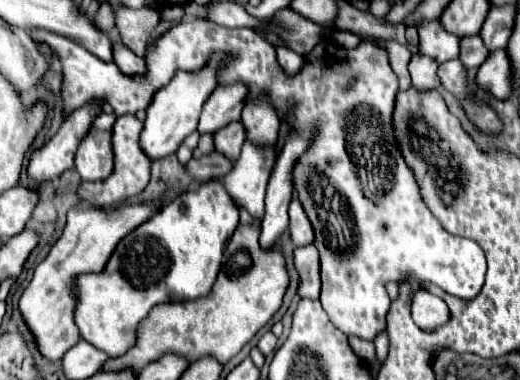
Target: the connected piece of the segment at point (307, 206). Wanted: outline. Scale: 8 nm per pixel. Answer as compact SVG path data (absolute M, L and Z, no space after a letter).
M192 18L194 22L182 22L172 28L168 28L154 44L148 44L146 48L146 74L124 74L116 64L103 62L84 50L78 42L50 34L44 30L30 30L30 36L34 42L46 42L54 54L62 62L64 80L62 80L62 116L66 118L71 111L78 110L82 104L102 98L108 102L114 112L112 114L100 114L100 130L112 130L112 124L116 118L124 114L134 114L138 110L146 110L154 98L154 94L166 86L178 70L186 72L198 72L206 68L210 56L214 52L222 52L226 60L218 70L218 86L228 86L242 82L248 86L246 102L258 98L260 94L268 96L272 102L280 122L286 122L292 132L308 134L310 144L306 152L298 158L292 170L292 182L294 190L298 194L298 200L312 224L314 230L314 246L320 252L320 302L326 310L330 322L346 332L348 336L360 336L370 338L386 328L386 312L390 308L390 298L386 292L386 282L406 282L408 274L414 276L418 282L432 282L440 286L444 292L458 296L458 298L474 298L484 282L486 274L486 260L484 250L474 244L468 238L452 236L440 220L432 214L428 204L422 198L420 184L406 164L400 146L394 138L394 126L392 126L392 114L394 114L394 102L398 96L398 76L394 74L388 50L384 46L378 46L370 40L360 40L360 44L352 50L344 50L332 44L332 40L324 38L318 46L314 46L312 52L304 54L302 70L294 76L286 74L282 66L276 60L276 50L270 42L264 38L258 38L252 28L224 28L208 20Z

